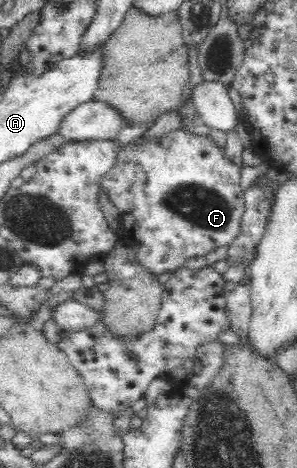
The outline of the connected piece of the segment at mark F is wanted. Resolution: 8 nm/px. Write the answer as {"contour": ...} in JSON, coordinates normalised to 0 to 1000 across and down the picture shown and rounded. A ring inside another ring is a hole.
{"contour":[[[613,271],[599,278],[579,278],[545,286],[545,291],[465,291],[455,299],[444,299],[431,312],[401,312],[401,321],[391,333],[387,350],[377,361],[343,380],[337,380],[337,408],[350,410],[364,419],[364,427],[391,440],[397,449],[397,470],[404,483],[411,483],[411,504],[424,509],[431,526],[451,536],[451,553],[471,562],[471,568],[485,571],[492,579],[508,588],[532,590],[532,585],[552,585],[552,581],[586,581],[603,573],[620,571],[620,560],[633,551],[653,551],[653,547],[690,547],[721,530],[741,526],[768,526],[808,496],[808,470],[825,451],[825,412],[808,397],[808,365],[801,359],[781,353],[751,329],[751,316],[737,314],[714,301],[704,291],[663,288],[657,284],[620,278]]]}

